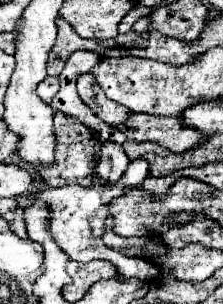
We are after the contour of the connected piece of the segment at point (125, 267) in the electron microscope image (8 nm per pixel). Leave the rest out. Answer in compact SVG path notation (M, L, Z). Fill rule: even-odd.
M132 160L126 174L118 182L100 182L98 180L98 182L92 182L90 186L86 186L86 188L71 184L44 190L36 200L48 200L52 204L52 236L56 238L56 244L75 261L110 260L112 264L116 264L120 278L130 278L130 276L134 278L136 276L140 280L154 280L160 274L154 264L150 264L144 258L128 258L128 256L124 256L116 250L110 250L110 248L104 246L101 238L106 226L104 220L108 218L108 204L114 198L126 194L126 190L130 186L138 186L146 178L146 172L148 172L146 160L144 162L142 160L136 160L136 162Z

